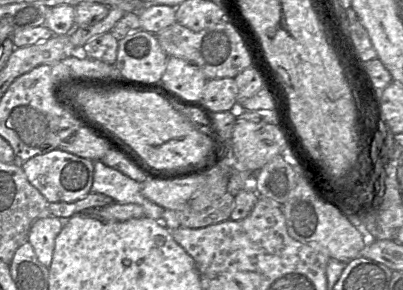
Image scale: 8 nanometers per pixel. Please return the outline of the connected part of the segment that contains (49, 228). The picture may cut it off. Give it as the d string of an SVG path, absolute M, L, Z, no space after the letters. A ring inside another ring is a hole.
M55 216L41 217L29 230L27 242L32 245L38 260L47 268L52 262L55 239L68 219Z

